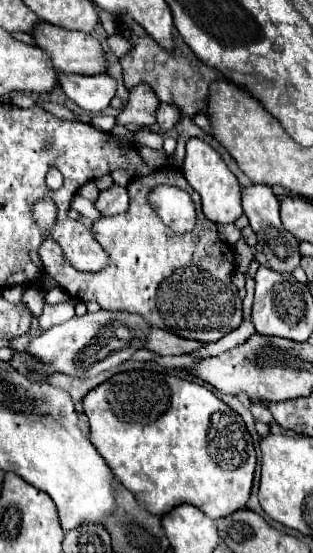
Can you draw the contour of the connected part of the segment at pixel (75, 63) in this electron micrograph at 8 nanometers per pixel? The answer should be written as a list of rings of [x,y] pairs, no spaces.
[[[38,21],[30,35],[34,37],[36,45],[40,49],[44,49],[44,53],[50,57],[50,63],[52,63],[52,67],[56,71],[62,71],[62,73],[80,73],[80,75],[96,75],[96,73],[108,69],[102,45],[90,33],[68,31],[68,29],[62,29],[58,25],[50,25],[50,23]]]

